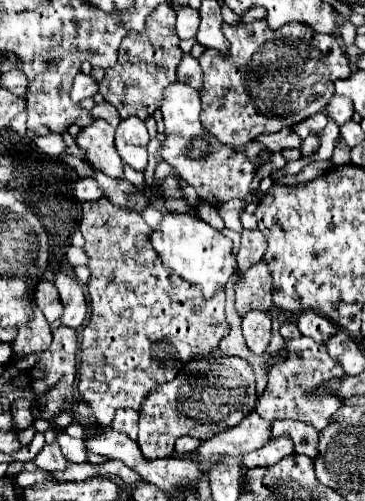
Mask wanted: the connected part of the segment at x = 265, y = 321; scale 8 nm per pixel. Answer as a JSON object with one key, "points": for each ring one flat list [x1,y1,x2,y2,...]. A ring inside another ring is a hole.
{"points":[[252,311,242,317,242,335,254,355,264,355,270,345,270,317,264,311]]}

